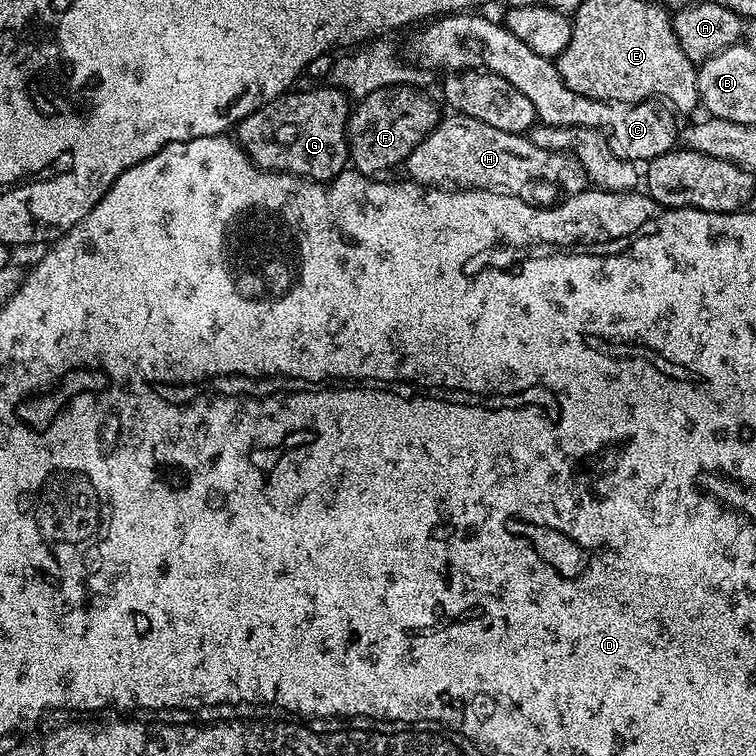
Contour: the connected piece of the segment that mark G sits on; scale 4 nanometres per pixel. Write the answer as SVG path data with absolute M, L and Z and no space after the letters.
M310 87L314 88L308 88L305 92L289 90L283 96L266 102L266 106L236 125L234 139L258 167L268 172L289 172L292 176L327 182L345 171L350 164L350 96L338 87Z

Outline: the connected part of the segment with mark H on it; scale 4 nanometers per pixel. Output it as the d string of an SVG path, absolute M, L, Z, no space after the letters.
M460 113L441 119L431 134L409 154L404 170L415 183L435 187L520 192L539 181L555 184L567 195L576 195L588 188L585 170L574 155L540 148L525 133L495 129Z

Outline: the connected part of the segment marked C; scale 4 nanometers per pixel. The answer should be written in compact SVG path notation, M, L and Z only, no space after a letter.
M465 10L445 14L435 22L425 23L421 27L425 28L417 34L412 46L417 58L428 68L448 68L444 70L452 74L471 68L498 74L506 78L516 90L522 90L526 98L530 98L537 121L552 127L596 128L607 136L609 146L621 160L647 162L677 147L677 117L671 107L660 102L614 104L606 100L586 98L566 86L551 59L530 50L503 23L495 24L484 16L476 15L480 14Z

